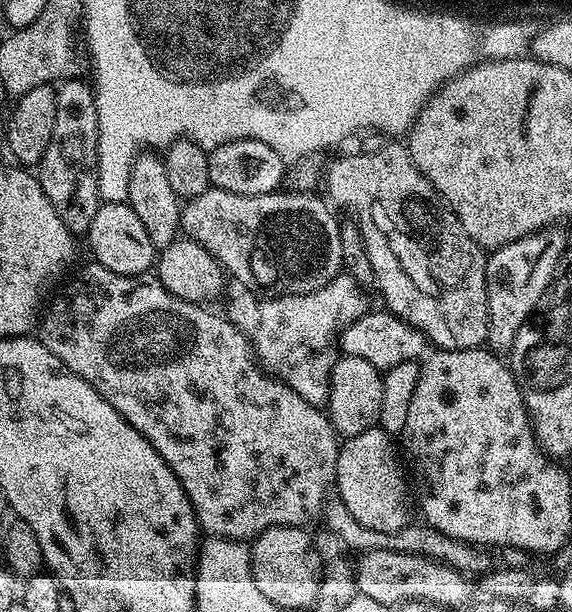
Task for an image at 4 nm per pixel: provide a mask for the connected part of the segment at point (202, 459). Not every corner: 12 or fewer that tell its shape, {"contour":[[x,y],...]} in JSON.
{"contour":[[94,261],[39,342],[208,536],[306,528],[327,412],[226,314]]}

